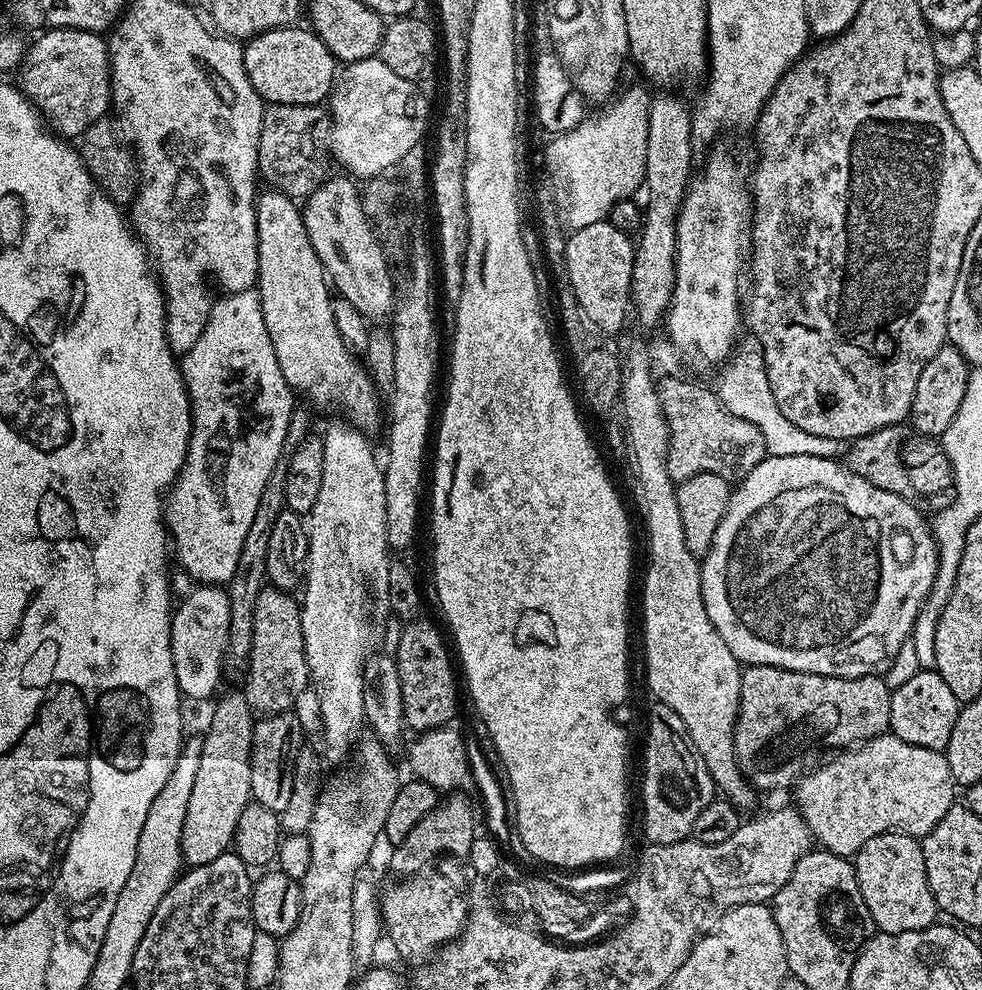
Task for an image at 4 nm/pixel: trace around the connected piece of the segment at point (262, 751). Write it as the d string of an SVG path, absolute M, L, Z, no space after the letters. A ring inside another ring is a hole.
M295 711L274 712L264 714L255 721L253 726L253 748L250 758L250 790L252 791L252 800L257 804L266 806L266 810L279 813L286 810L290 802L290 790L294 783L294 758L300 748L305 747L304 728L300 725L300 720L296 717Z

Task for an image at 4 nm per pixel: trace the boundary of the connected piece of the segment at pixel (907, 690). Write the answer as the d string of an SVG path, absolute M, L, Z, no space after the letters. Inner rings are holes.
M916 670L909 680L895 685L890 702L891 735L902 738L902 742L910 742L914 746L943 752L950 742L950 730L954 730L960 705L954 694L950 694L946 682L942 682L942 678L934 670Z

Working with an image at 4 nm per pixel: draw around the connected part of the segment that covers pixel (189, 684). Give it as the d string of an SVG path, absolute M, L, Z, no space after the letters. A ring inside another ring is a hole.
M200 586L175 609L172 617L172 657L181 697L208 700L217 695L220 671L226 665L230 610L228 594L220 586ZM216 692L216 693L215 693Z

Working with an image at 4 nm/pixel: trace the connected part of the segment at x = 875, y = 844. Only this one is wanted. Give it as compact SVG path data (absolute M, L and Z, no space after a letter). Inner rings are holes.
M883 832L878 838L870 838L854 857L856 881L862 890L862 898L872 915L871 923L882 932L902 934L921 932L937 923L936 899L926 882L926 866L921 841L914 836Z

